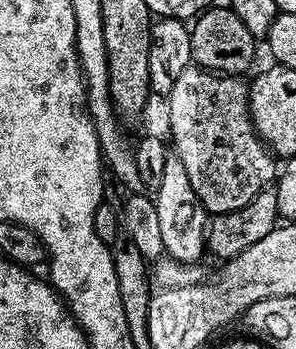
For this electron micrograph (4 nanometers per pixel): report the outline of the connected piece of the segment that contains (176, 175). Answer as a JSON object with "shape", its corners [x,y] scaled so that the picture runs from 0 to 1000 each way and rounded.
{"shape":[[[568,441],[557,453],[557,501],[544,507],[544,533],[520,542],[517,570],[554,693],[554,725],[615,756],[672,756],[699,711],[706,610],[666,567],[652,521],[639,521],[639,499],[625,499],[625,476],[605,447]]]}

